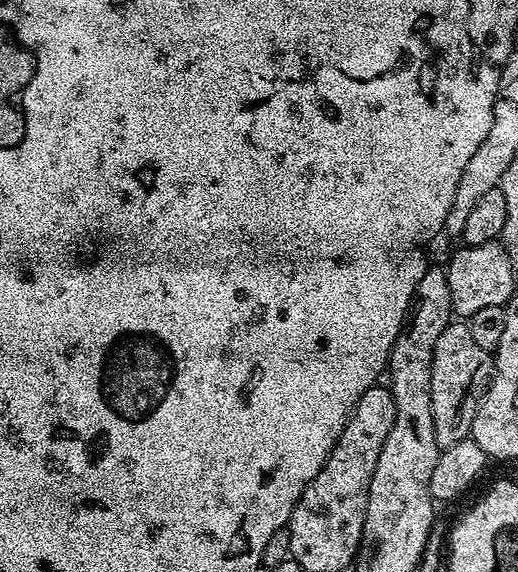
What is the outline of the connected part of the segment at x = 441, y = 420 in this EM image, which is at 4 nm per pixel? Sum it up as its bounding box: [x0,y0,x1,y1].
[431,321,494,449]

